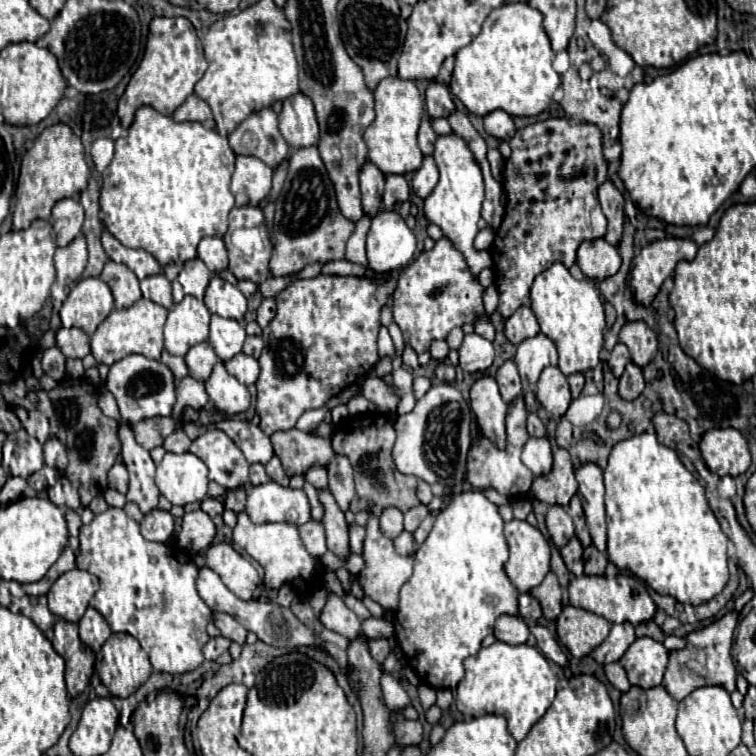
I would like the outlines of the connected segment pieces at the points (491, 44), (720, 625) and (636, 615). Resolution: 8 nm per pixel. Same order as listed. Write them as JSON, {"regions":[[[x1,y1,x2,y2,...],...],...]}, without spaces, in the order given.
{"regions":[[[505,3,489,13,471,45,457,51,449,87,469,113,485,117,501,109,511,117,531,117,549,107,561,77,551,67,555,53,541,21,543,15,527,3]],[[729,611,719,621,707,625,701,631,695,631,687,637,687,645,681,651,669,653,669,665,663,679,663,687,675,701,683,701,693,689,703,685,719,685,727,691,735,689,735,663,731,659,731,641,733,641,733,629,737,625,737,613]],[[587,575,573,577,571,583,569,583,569,599,571,599,573,607,587,609,595,615,605,617,611,623,621,621,621,609,623,609,623,619,631,621,633,625,639,625,639,623,653,619,655,611,657,611,653,599,649,597,649,593,645,589,645,583,639,581,633,575,617,575,613,579,609,579,609,577,587,577]]]}

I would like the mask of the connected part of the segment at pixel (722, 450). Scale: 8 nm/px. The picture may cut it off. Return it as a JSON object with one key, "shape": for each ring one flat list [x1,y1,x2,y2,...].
{"shape":[[711,429,703,435,699,447,705,465,719,477,737,477,751,465,747,441,737,429]]}

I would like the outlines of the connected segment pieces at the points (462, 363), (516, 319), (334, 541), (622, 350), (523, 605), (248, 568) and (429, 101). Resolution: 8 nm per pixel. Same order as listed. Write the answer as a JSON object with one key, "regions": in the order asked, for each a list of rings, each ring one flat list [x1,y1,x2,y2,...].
{"regions":[[[477,333,465,335,459,349,459,367,463,371,469,371,469,373,485,371,487,367,491,367,493,359,495,359,495,349,491,341,487,341]],[[519,307,507,321,505,321,505,337,513,343,519,345,523,339,529,339,539,333,539,323,537,317,529,307]],[[319,489,317,491,319,501,323,505,323,527,327,531,327,547,345,557,349,553,349,537,347,537,347,521,343,511,337,507,333,495,329,493,329,489]],[[617,343,615,347,613,347,613,351,611,351,611,357,609,357,609,367,611,367,611,371,613,371,613,375,615,377,621,377,621,373,623,373,623,369,625,369,625,365,629,363,629,349,623,345,623,343]],[[529,593,519,595,519,615,525,621,537,621,541,617,541,605,537,603,537,599]],[[229,543,211,545,205,553,205,563,243,601,249,601,253,597,253,591,261,583,261,577,251,561,235,551,235,547]],[[435,81,429,83,429,89,425,93,425,105,427,105,429,117,433,117,433,119,437,119,437,117,447,119,455,111,455,103,453,103,449,89]]]}

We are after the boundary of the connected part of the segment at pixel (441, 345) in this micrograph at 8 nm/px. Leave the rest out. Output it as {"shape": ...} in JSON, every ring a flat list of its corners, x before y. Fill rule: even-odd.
{"shape":[[435,340,432,342,429,353,433,359,442,362,449,353,449,346,445,340]]}

